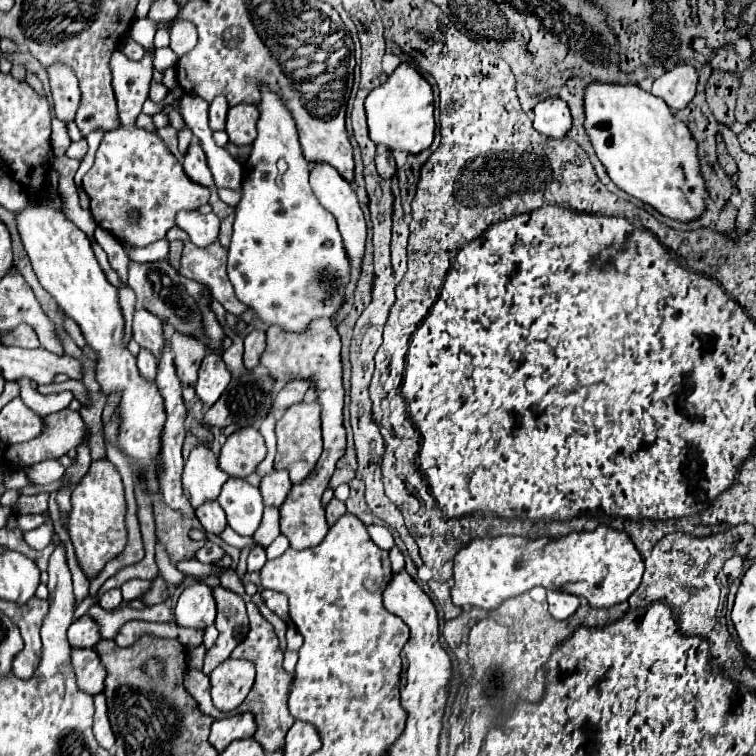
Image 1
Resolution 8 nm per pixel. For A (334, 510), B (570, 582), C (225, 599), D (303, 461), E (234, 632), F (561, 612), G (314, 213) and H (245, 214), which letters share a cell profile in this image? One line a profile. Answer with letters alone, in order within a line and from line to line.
A
B
C E
D
F
G H

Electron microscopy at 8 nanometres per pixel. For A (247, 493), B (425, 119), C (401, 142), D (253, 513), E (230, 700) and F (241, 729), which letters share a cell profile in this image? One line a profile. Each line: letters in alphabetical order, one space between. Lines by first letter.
A D
B C
E
F

